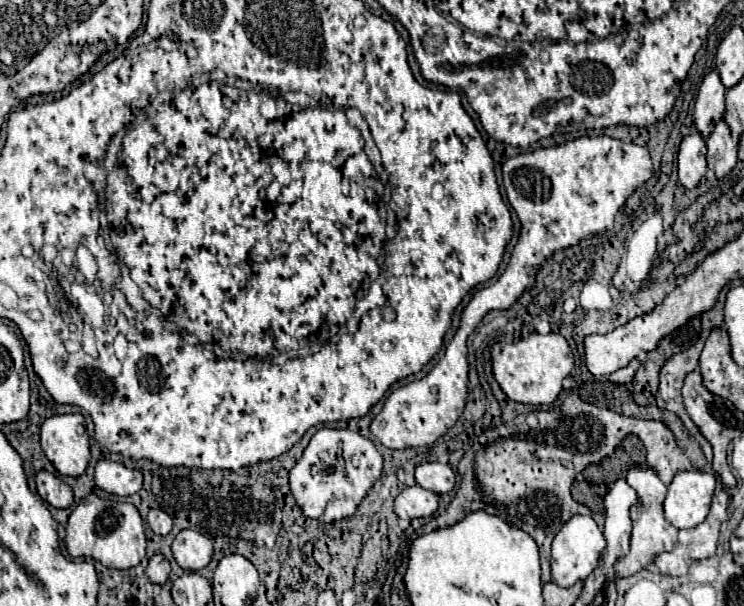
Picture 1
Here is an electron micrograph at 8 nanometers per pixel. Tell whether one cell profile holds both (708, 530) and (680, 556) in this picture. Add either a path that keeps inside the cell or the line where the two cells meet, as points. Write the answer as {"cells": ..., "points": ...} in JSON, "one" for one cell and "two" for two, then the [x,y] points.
{"cells":"one","points":[[695,542]]}

